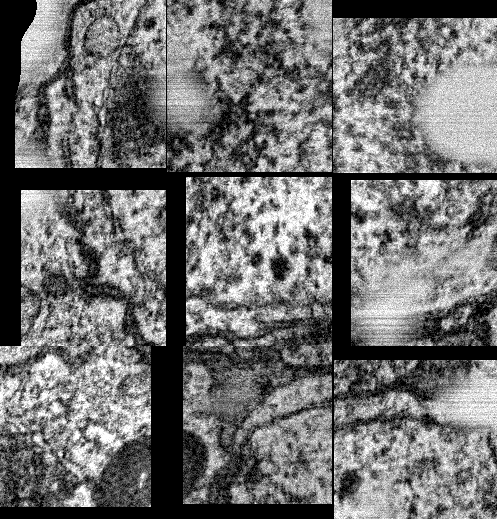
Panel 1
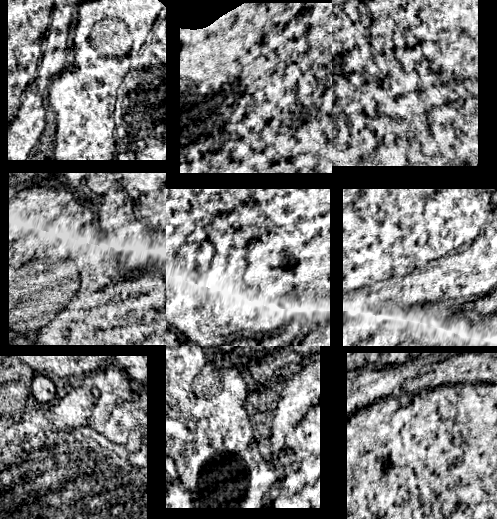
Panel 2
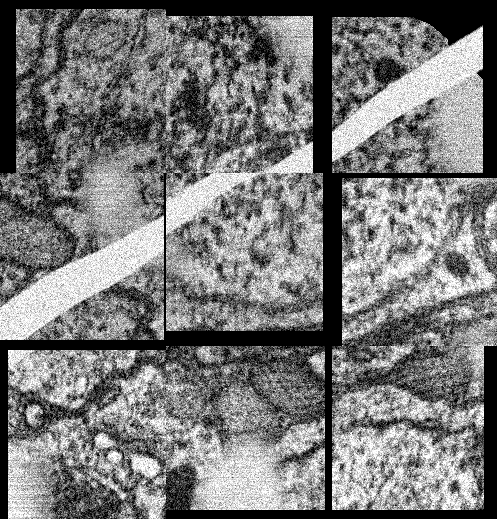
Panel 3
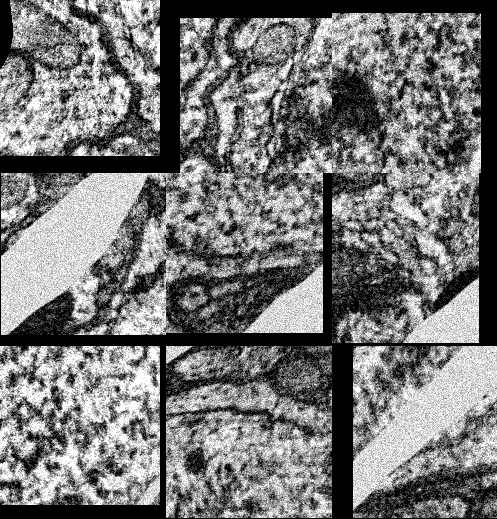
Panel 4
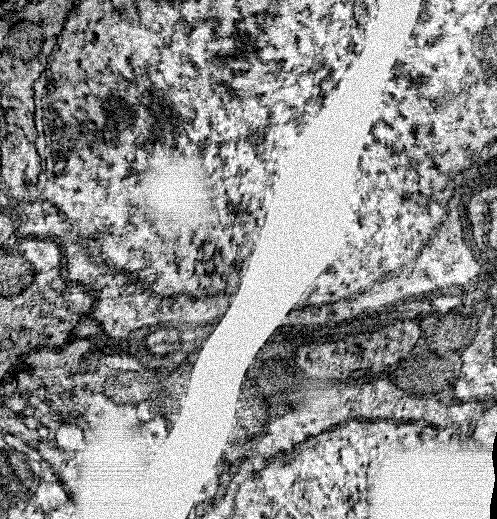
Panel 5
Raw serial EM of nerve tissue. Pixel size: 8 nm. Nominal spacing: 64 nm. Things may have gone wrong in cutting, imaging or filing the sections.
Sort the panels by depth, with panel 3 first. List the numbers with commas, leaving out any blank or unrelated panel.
3, 5, 4, 1, 2

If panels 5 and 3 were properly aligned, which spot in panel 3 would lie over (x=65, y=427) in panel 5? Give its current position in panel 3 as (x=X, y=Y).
(x=140, y=454)

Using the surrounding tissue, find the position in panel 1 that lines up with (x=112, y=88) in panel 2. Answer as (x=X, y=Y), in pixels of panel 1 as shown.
(x=98, y=89)

